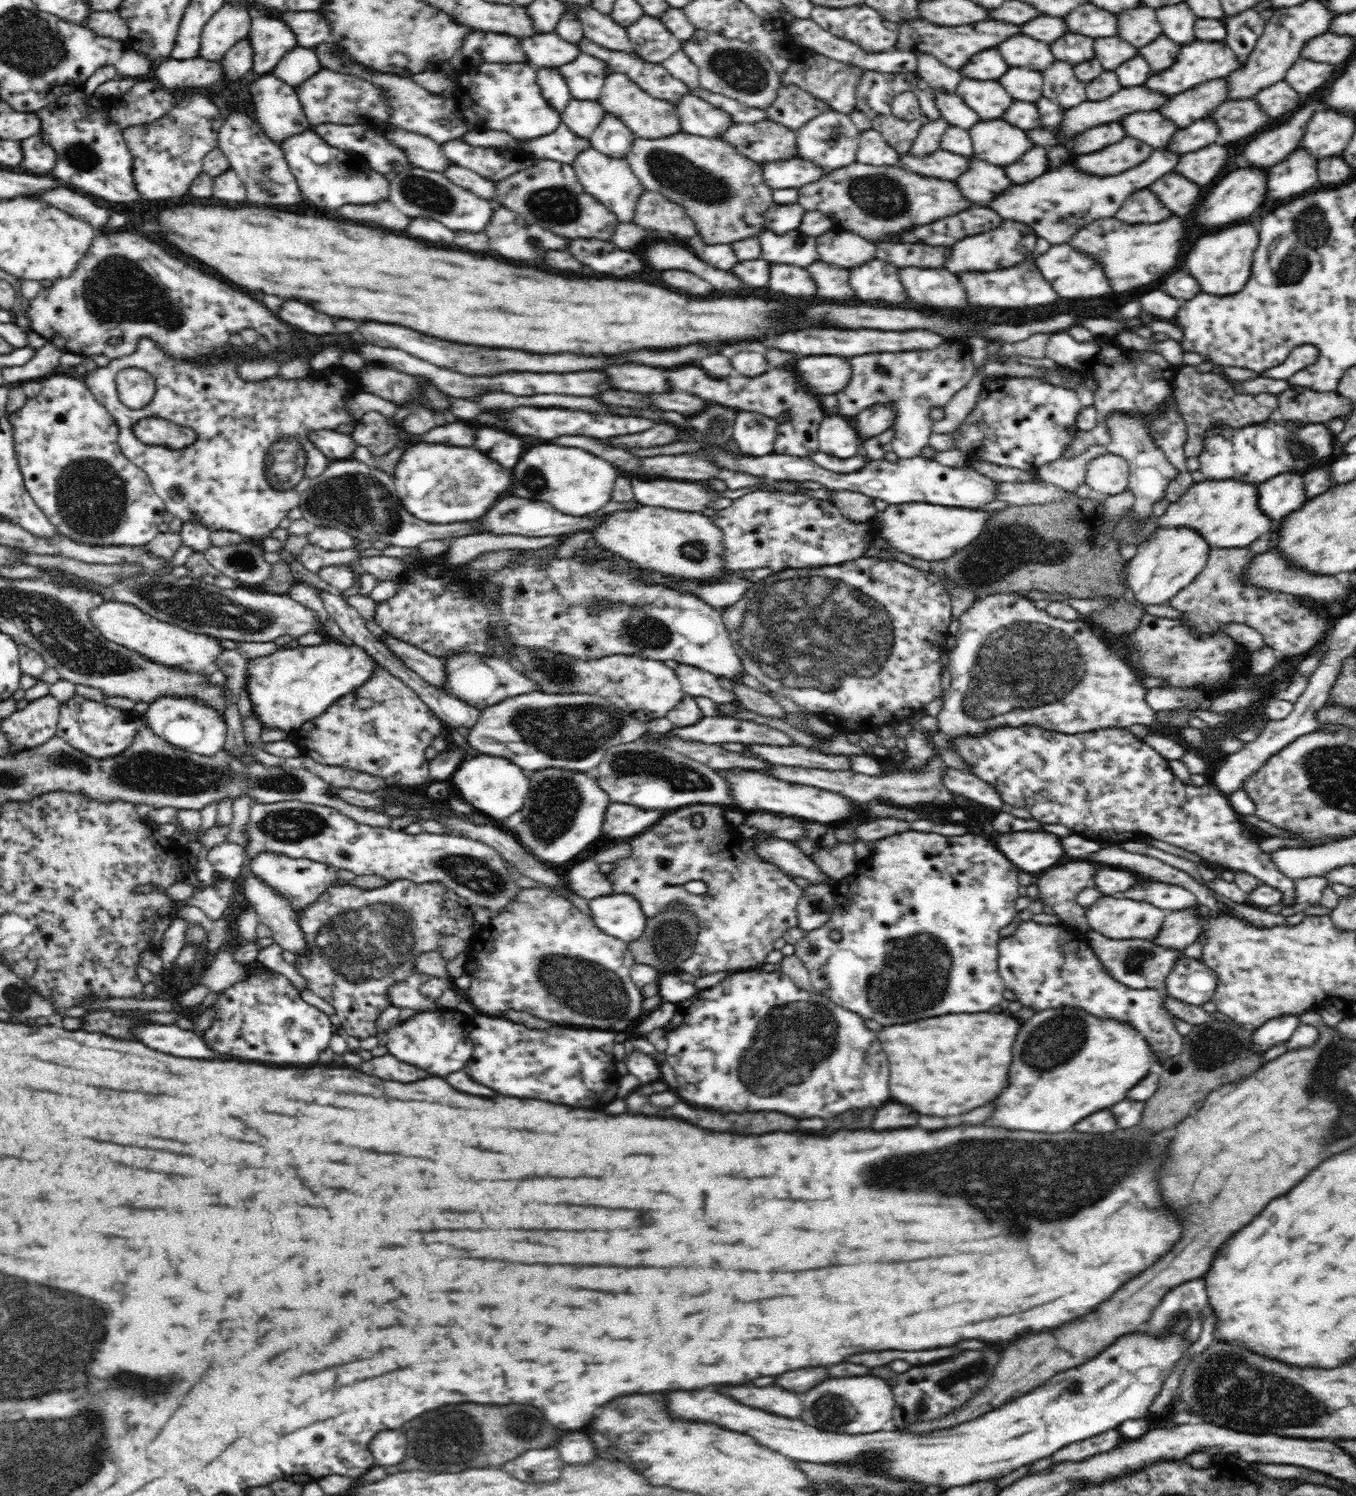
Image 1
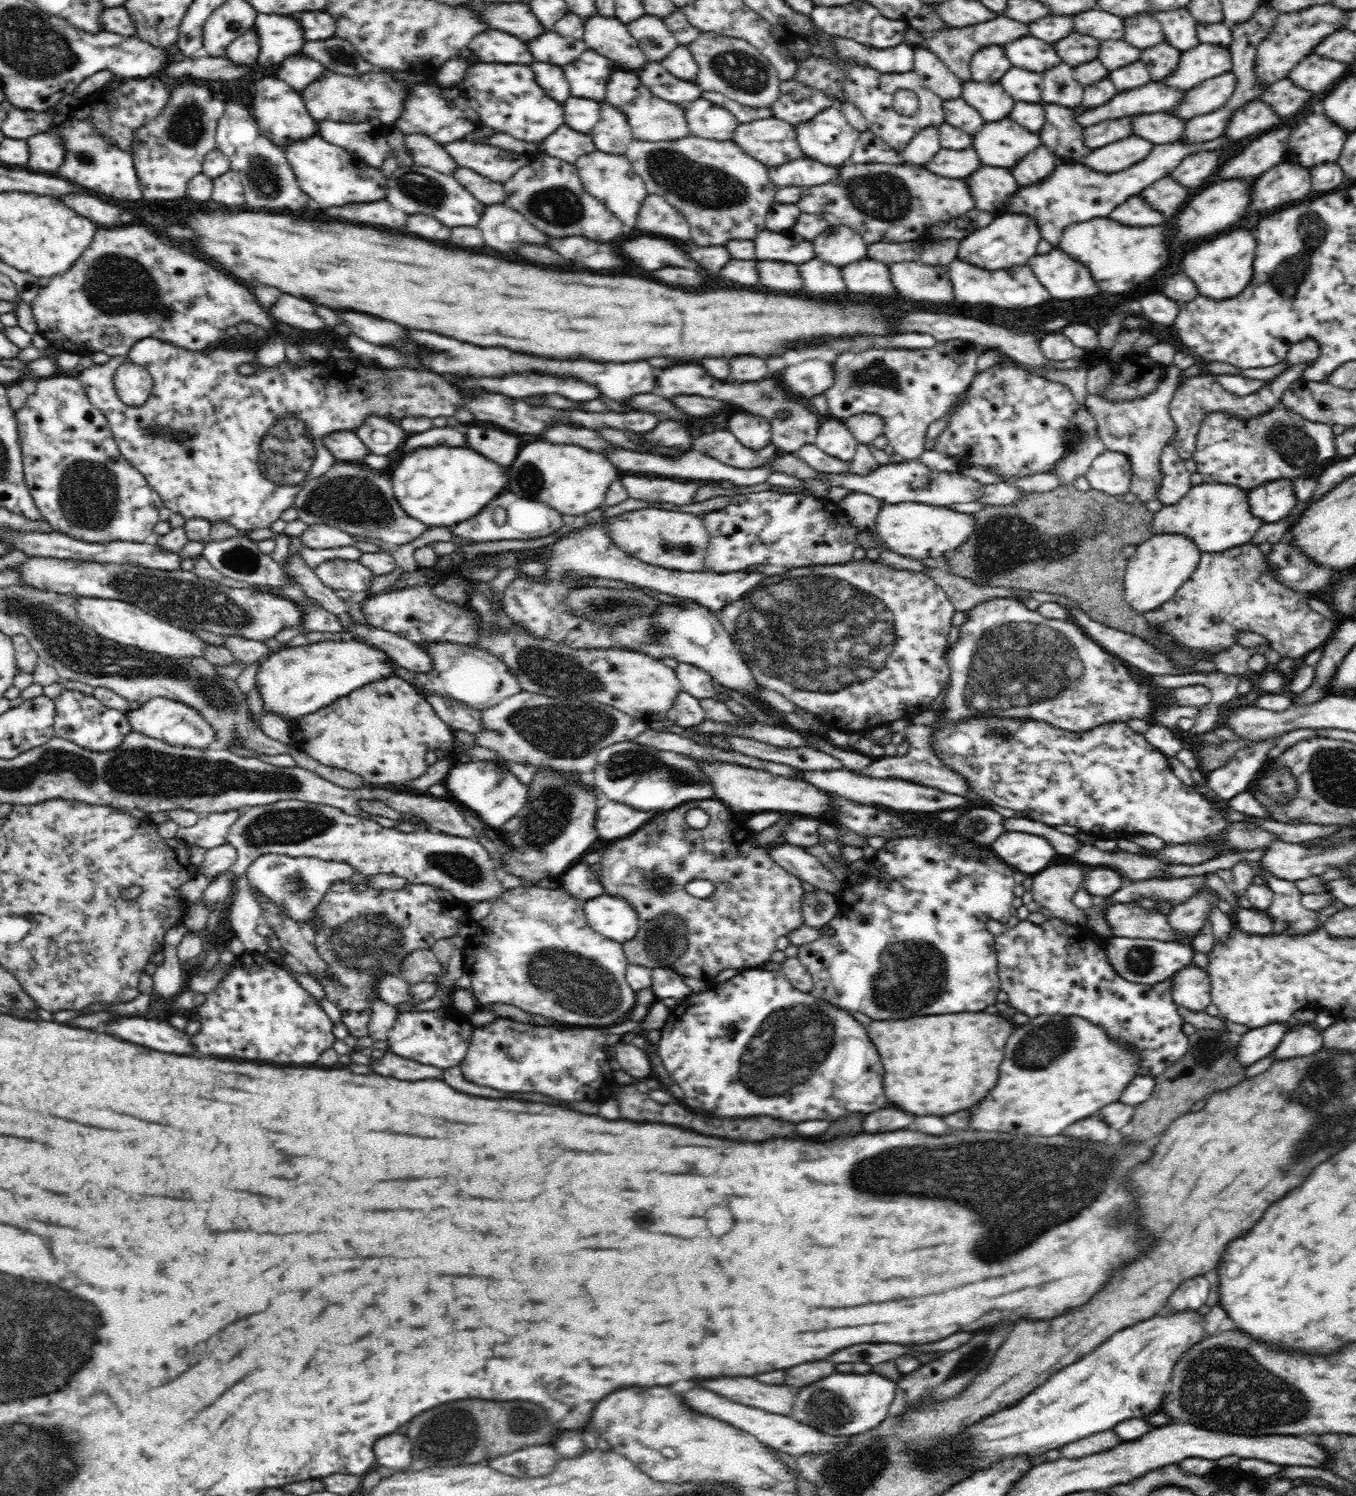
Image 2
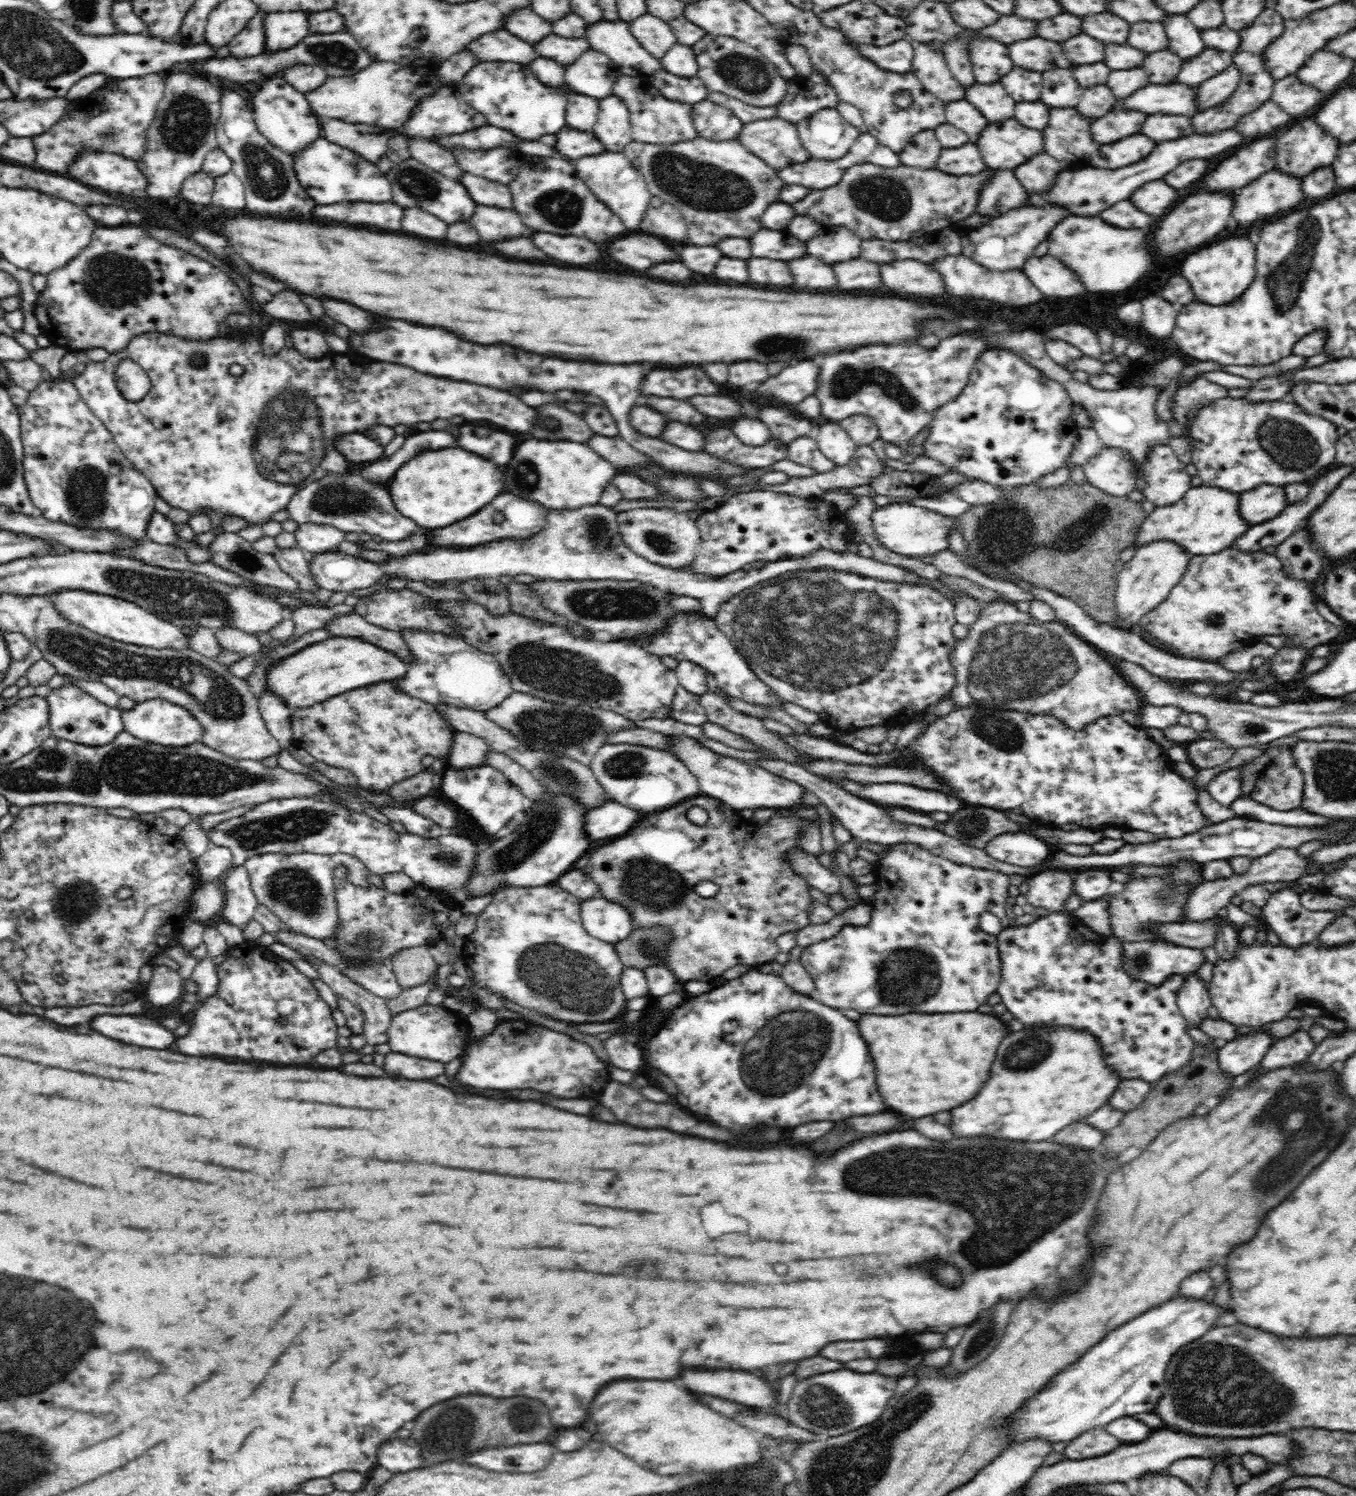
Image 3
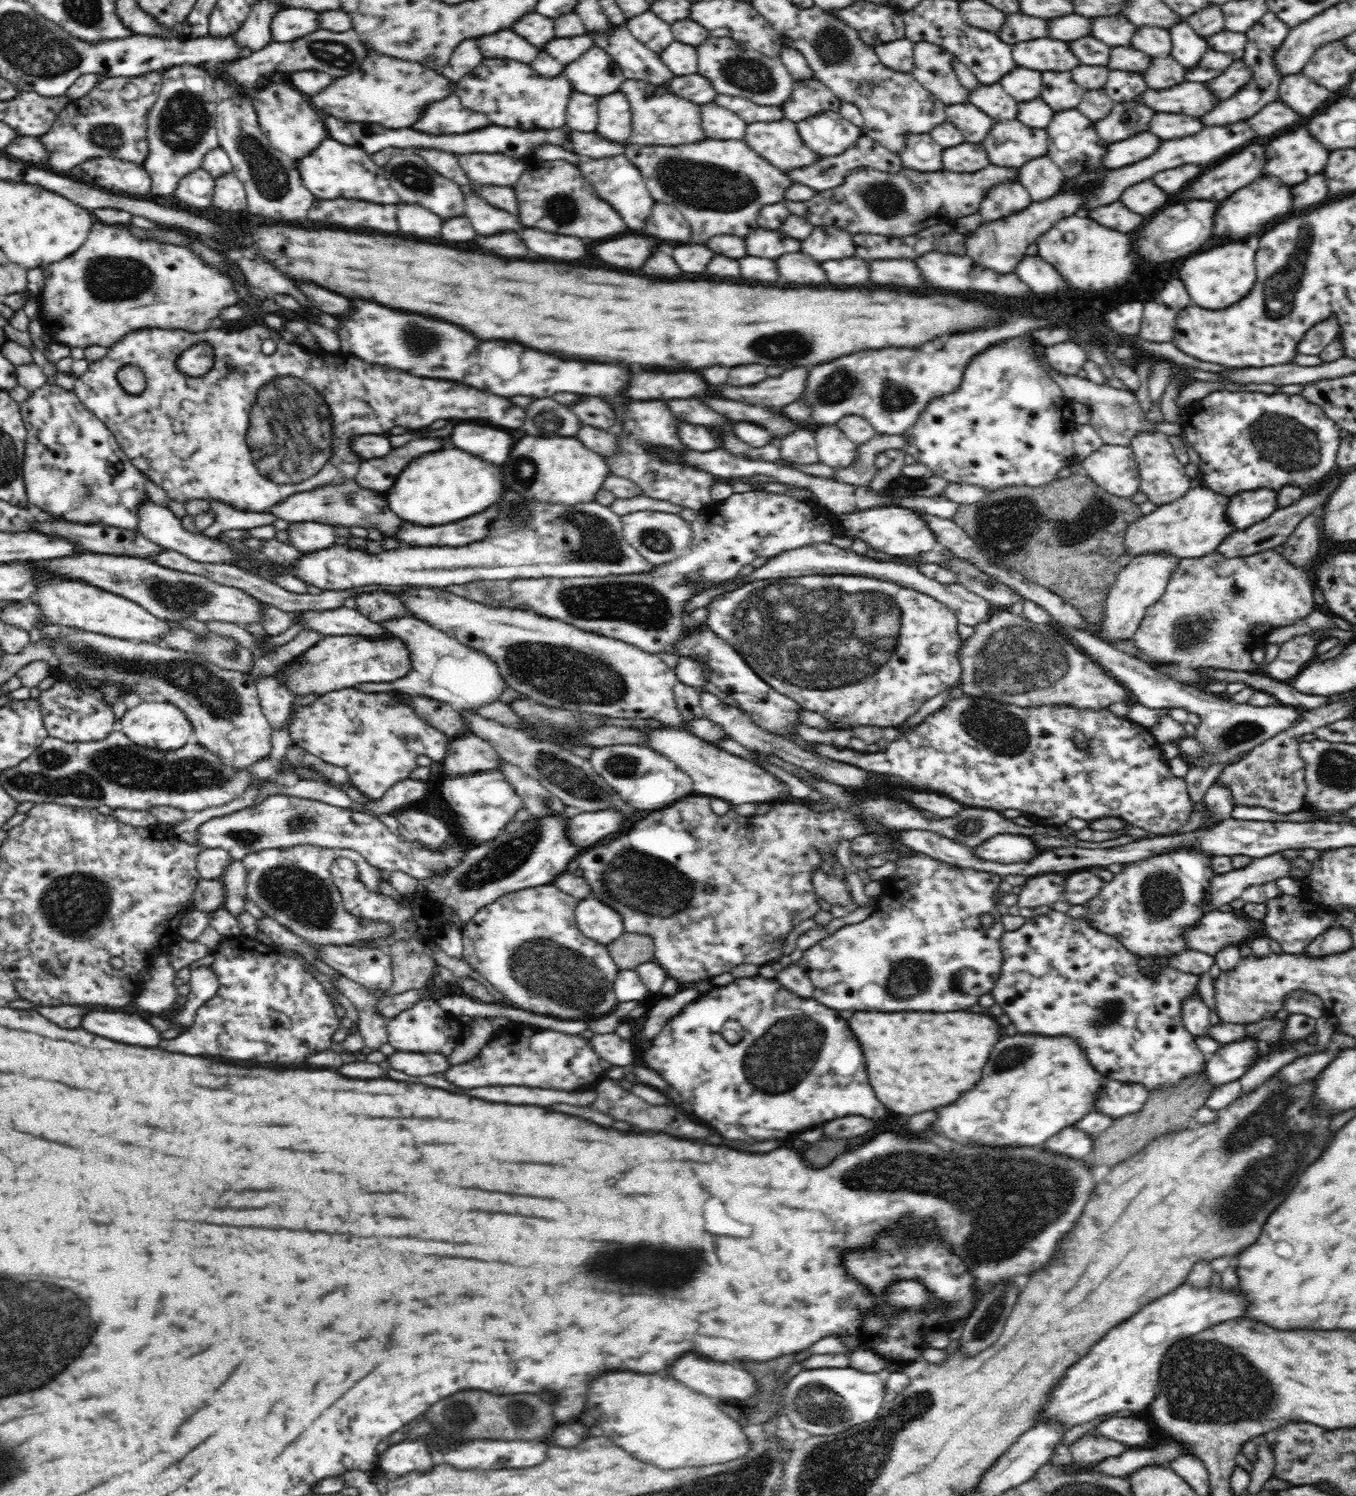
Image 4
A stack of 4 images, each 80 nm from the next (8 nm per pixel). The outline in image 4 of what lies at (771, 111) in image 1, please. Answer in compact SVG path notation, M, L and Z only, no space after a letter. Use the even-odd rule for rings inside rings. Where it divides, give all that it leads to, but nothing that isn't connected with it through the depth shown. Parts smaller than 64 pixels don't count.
M798 79L780 109L784 119L797 123L824 110L836 112L840 103L841 100L817 79Z

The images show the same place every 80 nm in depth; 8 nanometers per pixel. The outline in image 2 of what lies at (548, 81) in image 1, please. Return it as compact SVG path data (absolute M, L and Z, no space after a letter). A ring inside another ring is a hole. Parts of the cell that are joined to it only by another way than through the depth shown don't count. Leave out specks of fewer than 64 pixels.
M534 61L532 70L535 80L550 98L556 98L556 102L564 104L567 98L571 97L569 85L566 81L563 67L552 66L550 63Z

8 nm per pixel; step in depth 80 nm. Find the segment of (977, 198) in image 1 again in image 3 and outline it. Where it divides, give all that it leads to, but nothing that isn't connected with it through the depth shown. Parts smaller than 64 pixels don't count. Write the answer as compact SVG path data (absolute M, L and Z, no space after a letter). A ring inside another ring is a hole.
M1012 170L998 172L996 178L992 176L984 184L984 190L980 190L980 196L978 196L978 212L990 216L990 218L1000 215L996 212L996 208L998 208L996 204L1000 200L1004 202L1004 196L1006 196L1006 212L1022 206L1026 200L1026 190L1020 186L1020 182L1016 180Z

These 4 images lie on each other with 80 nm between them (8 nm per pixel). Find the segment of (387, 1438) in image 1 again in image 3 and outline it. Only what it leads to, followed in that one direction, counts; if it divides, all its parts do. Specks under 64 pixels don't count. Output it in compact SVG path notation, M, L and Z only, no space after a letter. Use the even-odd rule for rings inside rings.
M412 1438L388 1440L378 1448L378 1464L394 1474L422 1468L420 1446L416 1446Z

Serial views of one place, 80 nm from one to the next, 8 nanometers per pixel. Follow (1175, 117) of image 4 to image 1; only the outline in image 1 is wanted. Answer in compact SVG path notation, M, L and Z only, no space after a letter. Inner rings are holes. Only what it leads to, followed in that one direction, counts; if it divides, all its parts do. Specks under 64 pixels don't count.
M1134 112L1120 118L1120 124L1124 126L1128 136L1138 138L1154 148L1166 146L1172 140L1174 132L1178 130L1176 125L1172 125L1172 122L1168 122L1158 112Z

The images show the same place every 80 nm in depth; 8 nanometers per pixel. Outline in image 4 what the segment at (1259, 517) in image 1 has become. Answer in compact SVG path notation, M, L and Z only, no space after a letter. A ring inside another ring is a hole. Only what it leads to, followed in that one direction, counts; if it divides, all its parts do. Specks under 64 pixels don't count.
M1192 488L1182 498L1158 505L1150 514L1128 525L1125 532L1125 550L1128 554L1142 555L1142 552L1169 552L1180 559L1201 558L1216 552L1217 548L1235 530L1227 517L1230 498L1218 494L1210 488Z

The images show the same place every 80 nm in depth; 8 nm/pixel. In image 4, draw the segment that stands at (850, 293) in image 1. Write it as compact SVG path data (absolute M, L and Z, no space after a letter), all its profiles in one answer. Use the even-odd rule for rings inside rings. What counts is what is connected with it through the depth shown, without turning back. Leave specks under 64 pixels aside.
M800 252L788 254L788 256L778 258L776 262L778 262L778 270L786 282L798 282L798 284L806 284L806 286L828 284L828 276L822 270L822 266L806 254L800 254Z

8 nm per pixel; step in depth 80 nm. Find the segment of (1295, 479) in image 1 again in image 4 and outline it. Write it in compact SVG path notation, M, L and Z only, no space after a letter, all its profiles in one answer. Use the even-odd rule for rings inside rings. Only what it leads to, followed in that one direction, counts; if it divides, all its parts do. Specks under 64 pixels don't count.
M1268 488L1244 491L1230 497L1227 517L1235 530L1246 530L1266 520L1278 508L1278 491Z

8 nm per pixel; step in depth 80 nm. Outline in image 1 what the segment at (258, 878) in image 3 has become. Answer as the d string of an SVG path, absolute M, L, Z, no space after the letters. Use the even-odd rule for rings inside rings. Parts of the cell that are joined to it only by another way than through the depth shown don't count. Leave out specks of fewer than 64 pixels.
M264 850L254 856L249 864L251 871L257 874L268 886L283 893L292 901L292 907L296 910L312 905L318 896L322 894L334 880L336 880L336 869L330 865L314 862L308 859L290 859L286 854Z

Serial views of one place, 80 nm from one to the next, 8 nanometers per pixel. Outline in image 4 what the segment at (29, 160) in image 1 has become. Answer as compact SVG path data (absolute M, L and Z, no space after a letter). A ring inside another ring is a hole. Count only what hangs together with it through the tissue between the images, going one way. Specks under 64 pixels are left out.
M152 71L146 74L141 74L136 78L124 77L108 77L103 76L102 82L92 90L92 92L81 96L80 98L70 100L69 103L58 113L54 124L50 130L39 136L40 143L46 149L48 162L41 164L48 165L48 168L54 170L70 170L76 169L80 162L88 160L88 158L112 157L122 158L122 160L136 162L142 164L147 158L148 143L147 143L147 116L152 110L152 107L158 100L160 90L162 88L162 76L158 71ZM132 83L138 90L138 96L134 100L126 100L122 98L122 92L127 84Z

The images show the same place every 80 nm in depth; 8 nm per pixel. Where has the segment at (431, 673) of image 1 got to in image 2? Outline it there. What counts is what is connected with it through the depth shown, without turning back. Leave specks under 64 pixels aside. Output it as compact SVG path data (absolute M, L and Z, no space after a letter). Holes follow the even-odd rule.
M356 623L353 634L365 638L369 644L384 651L391 660L414 673L429 673L433 669L433 658L423 649L400 635L370 625Z

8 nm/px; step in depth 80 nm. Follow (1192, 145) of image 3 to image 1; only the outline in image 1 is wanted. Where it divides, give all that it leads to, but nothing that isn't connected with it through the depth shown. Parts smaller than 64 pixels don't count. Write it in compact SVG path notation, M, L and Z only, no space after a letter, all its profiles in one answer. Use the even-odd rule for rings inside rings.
M1154 150L1146 162L1112 178L1092 178L1078 172L1074 166L1062 166L1032 182L1026 182L1024 186L1012 186L1004 190L986 206L1006 220L1028 224L1037 236L1042 236L1050 244L1060 244L1071 240L1080 228L1092 224L1094 220L1114 217L1134 190L1142 190L1164 174L1172 172L1176 162L1178 155L1168 150Z

